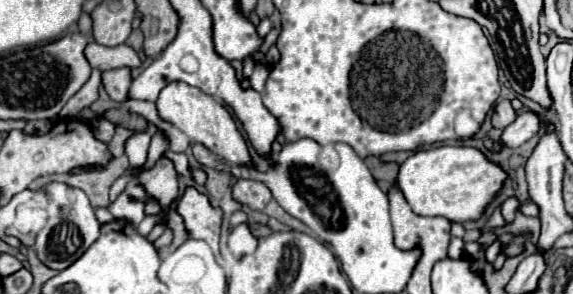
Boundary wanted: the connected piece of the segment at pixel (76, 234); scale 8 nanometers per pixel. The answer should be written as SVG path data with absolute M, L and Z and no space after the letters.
M49 182L47 186L43 186L43 192L49 196L49 216L47 224L39 230L35 238L35 252L45 266L53 270L63 270L99 238L101 224L97 222L89 198L81 188L73 188L63 182Z

